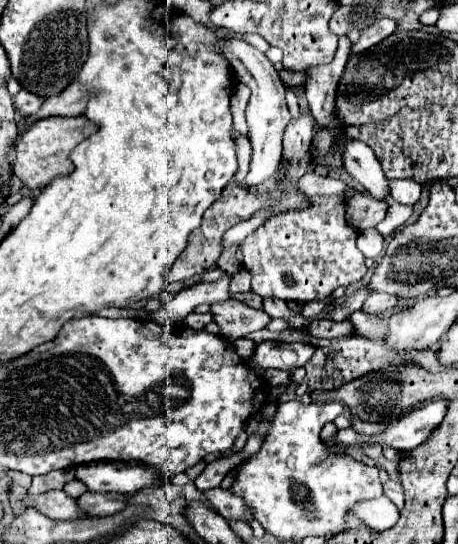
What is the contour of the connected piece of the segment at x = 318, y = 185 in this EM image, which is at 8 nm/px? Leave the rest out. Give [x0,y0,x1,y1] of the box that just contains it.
[300,171,348,197]

